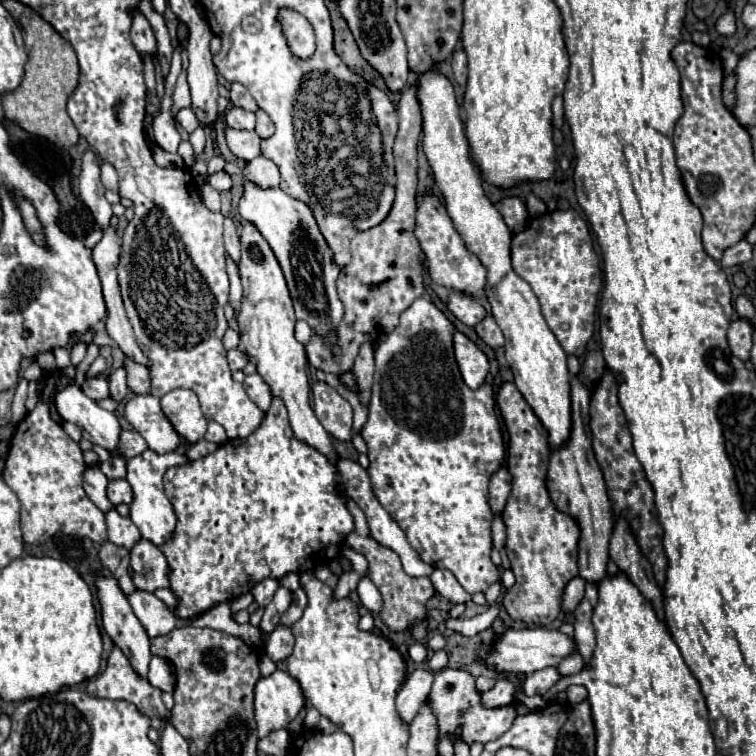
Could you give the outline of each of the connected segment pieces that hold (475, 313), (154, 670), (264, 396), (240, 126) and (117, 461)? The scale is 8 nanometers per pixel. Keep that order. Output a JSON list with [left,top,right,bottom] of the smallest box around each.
[[447,292,487,326],[147,656,175,692],[243,374,273,412],[227,106,255,130],[101,456,125,480]]

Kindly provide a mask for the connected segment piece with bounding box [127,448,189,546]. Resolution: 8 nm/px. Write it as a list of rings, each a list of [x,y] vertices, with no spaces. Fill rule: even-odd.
[[[149,448],[143,454],[127,460],[127,482],[133,488],[133,502],[129,506],[131,508],[129,518],[139,528],[141,536],[145,540],[153,542],[155,546],[169,542],[169,538],[173,538],[173,530],[175,530],[175,524],[177,524],[175,510],[173,510],[171,502],[167,500],[167,496],[163,492],[163,474],[169,466],[181,466],[185,462],[189,462],[189,458],[183,452],[171,452],[171,454],[159,456]]]

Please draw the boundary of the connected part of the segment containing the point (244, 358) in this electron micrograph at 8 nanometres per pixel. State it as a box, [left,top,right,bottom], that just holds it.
[227,348,249,370]

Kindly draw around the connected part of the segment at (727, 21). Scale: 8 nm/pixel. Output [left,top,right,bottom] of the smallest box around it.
[717,8,735,36]

